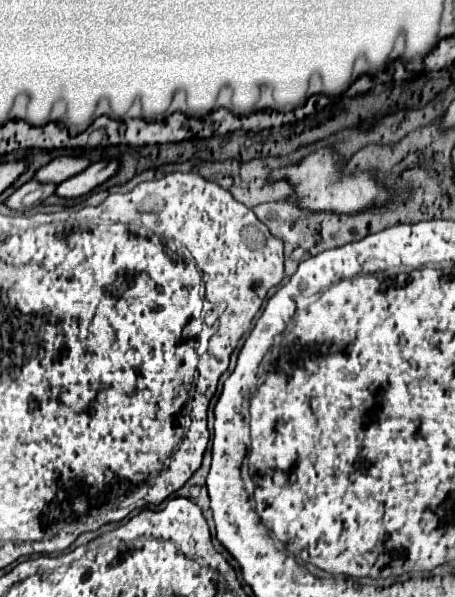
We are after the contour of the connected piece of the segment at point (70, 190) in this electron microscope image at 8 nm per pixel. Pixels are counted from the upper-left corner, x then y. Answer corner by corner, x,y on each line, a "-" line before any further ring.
117,161
91,163
81,175
75,175
75,179
65,179
65,183
59,183
55,195
57,195
57,197
65,197
65,199
73,199
73,197
87,195
87,193
91,193
97,185
105,183
111,175
115,175
117,167
119,167

